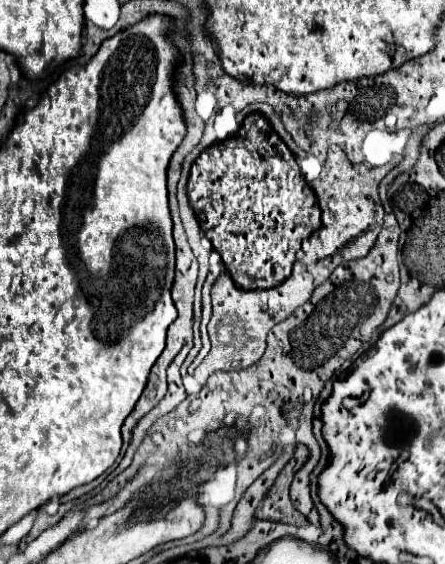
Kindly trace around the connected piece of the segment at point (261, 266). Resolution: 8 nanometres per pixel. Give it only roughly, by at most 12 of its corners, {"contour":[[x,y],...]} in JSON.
{"contour":[[260,114],[196,158],[186,192],[242,290],[292,274],[320,226]]}

